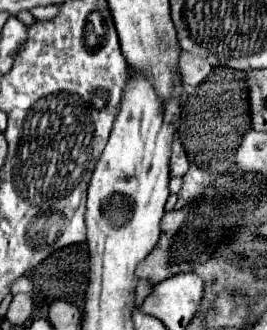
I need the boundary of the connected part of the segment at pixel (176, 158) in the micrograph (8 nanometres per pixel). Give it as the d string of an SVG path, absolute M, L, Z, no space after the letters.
M175 138L173 144L171 144L171 158L169 158L169 168L171 168L171 178L175 176L183 176L189 168L189 162L187 162L187 156L185 156L185 150L181 146L181 142Z

